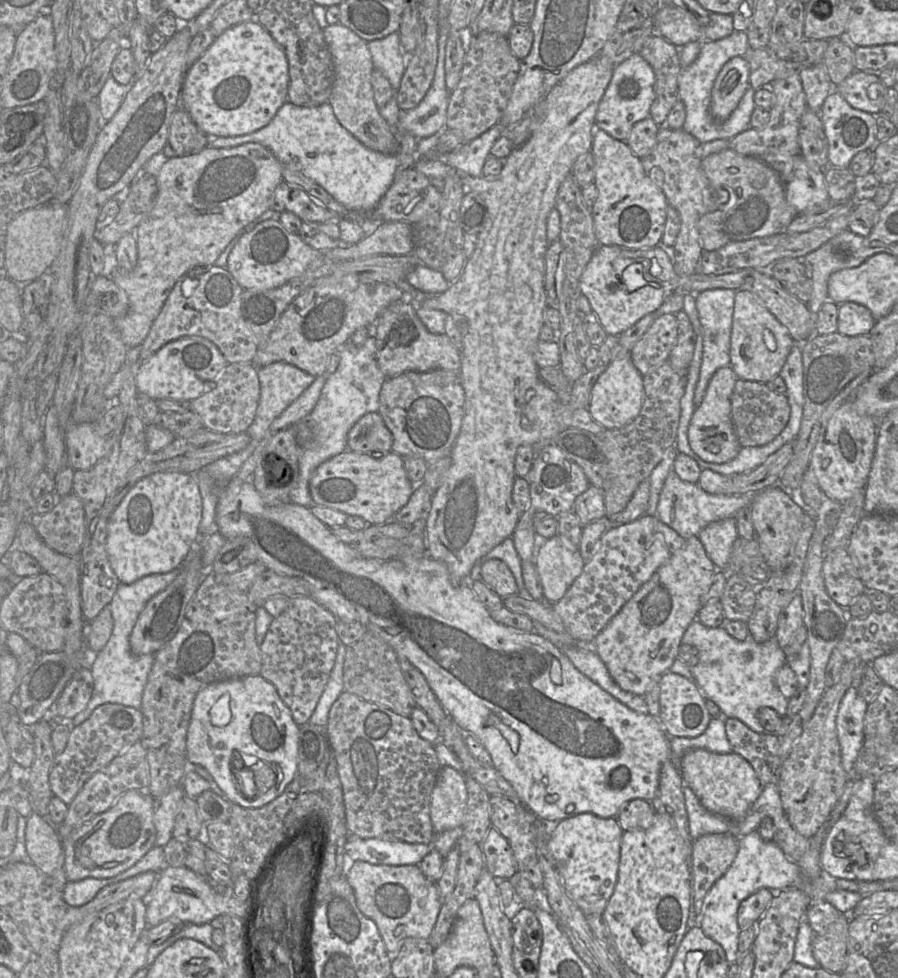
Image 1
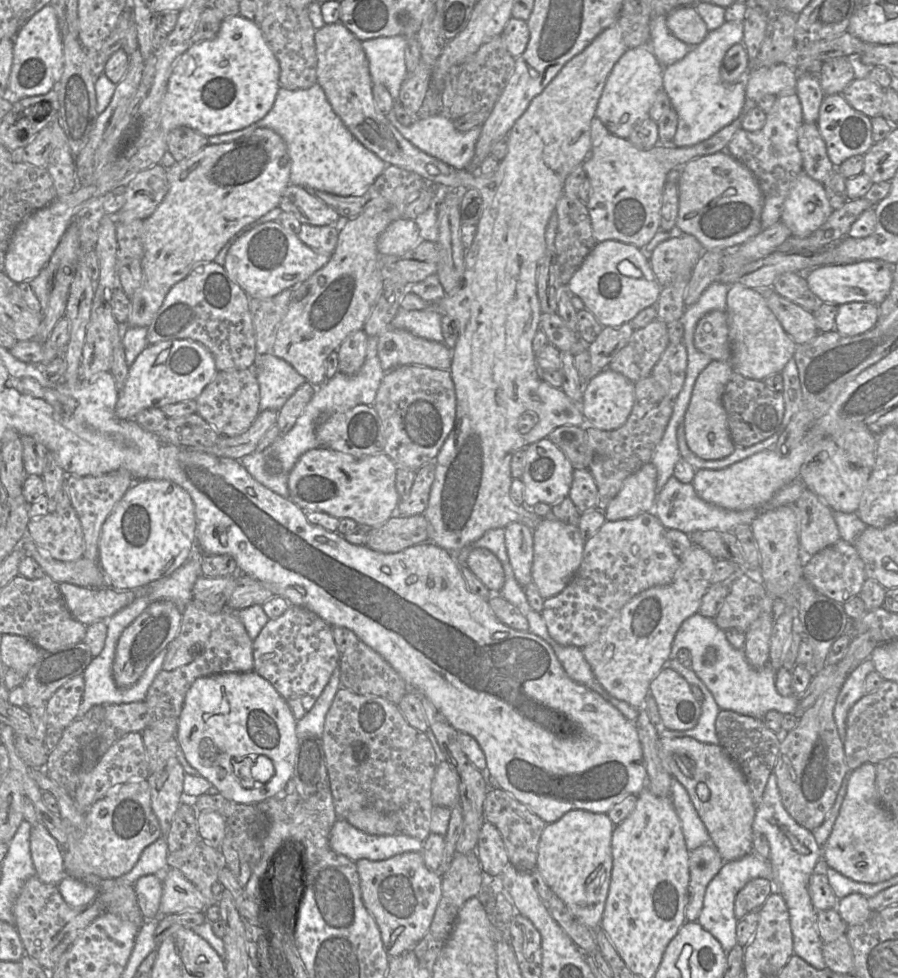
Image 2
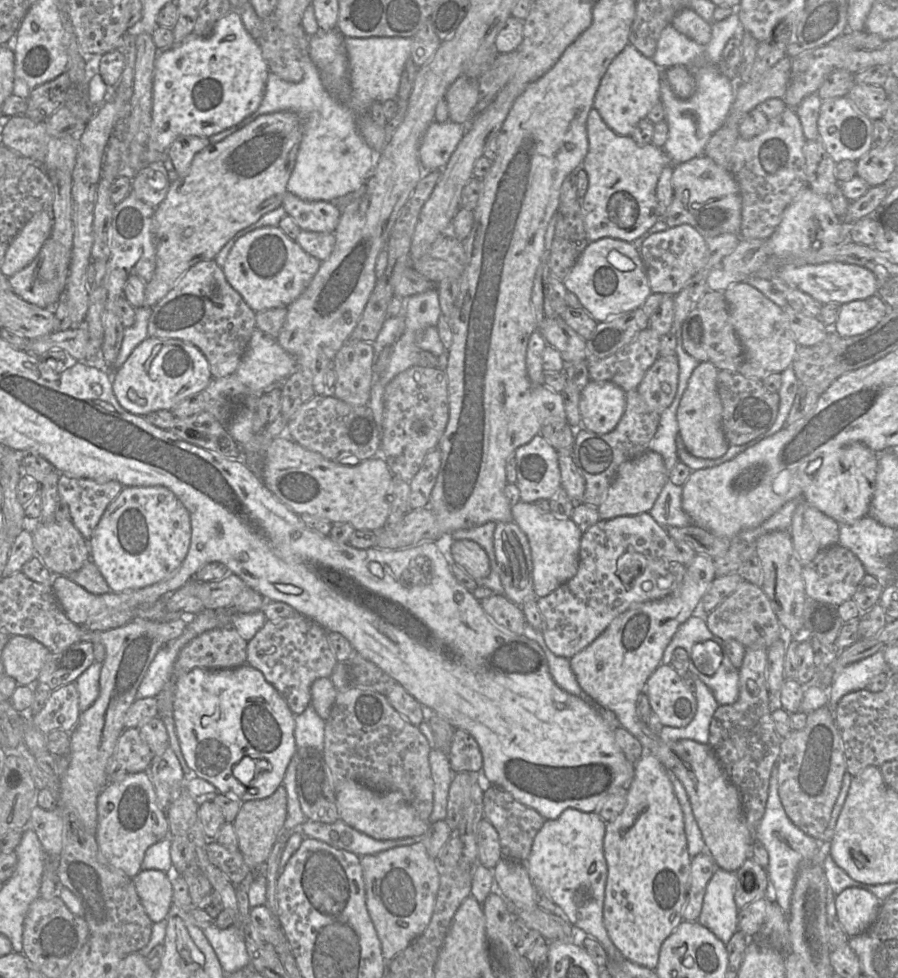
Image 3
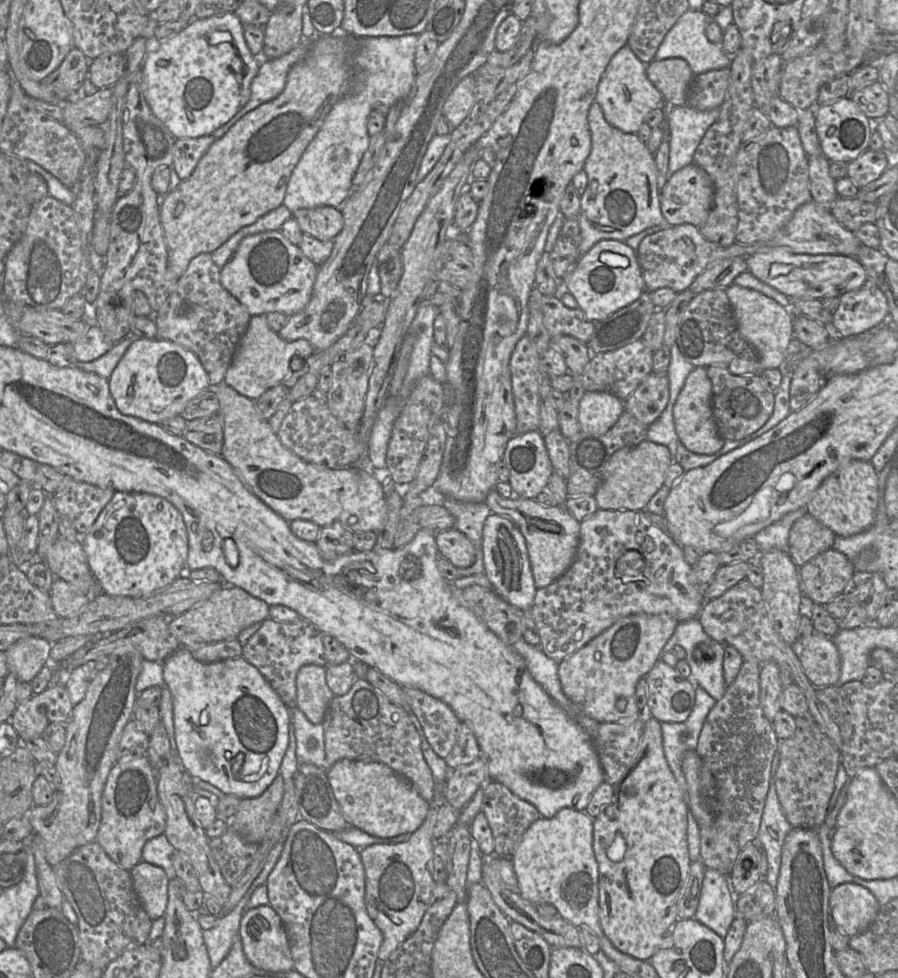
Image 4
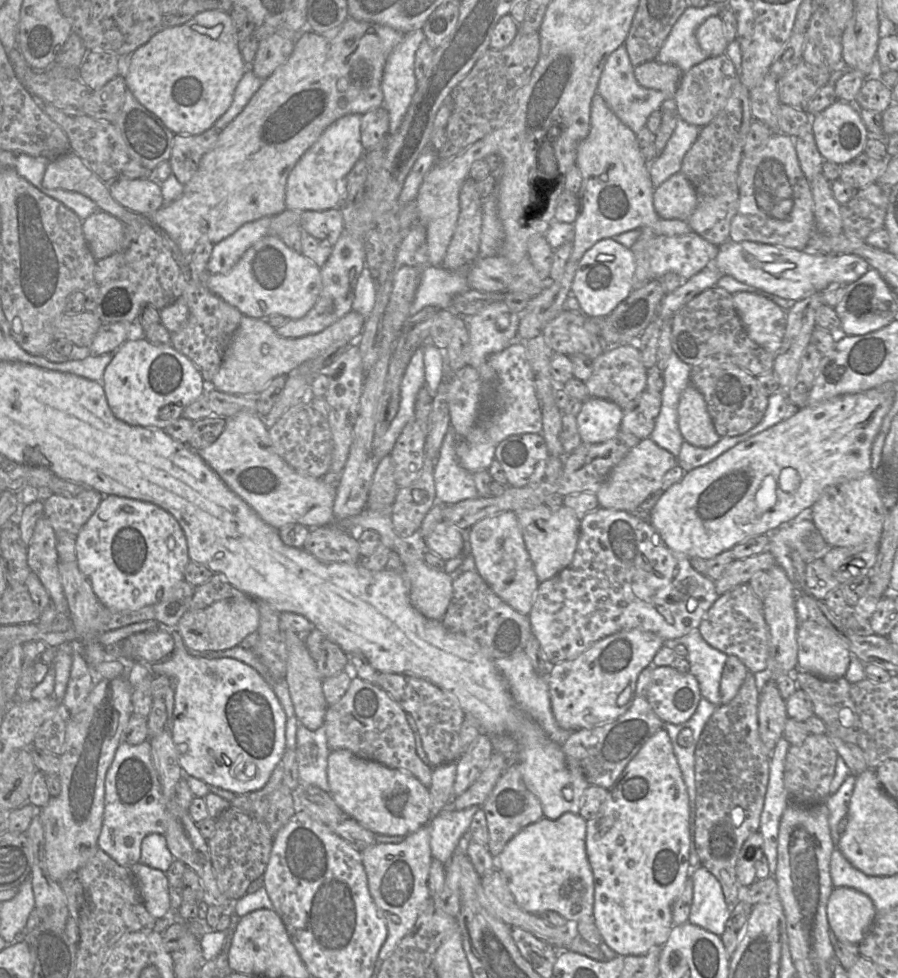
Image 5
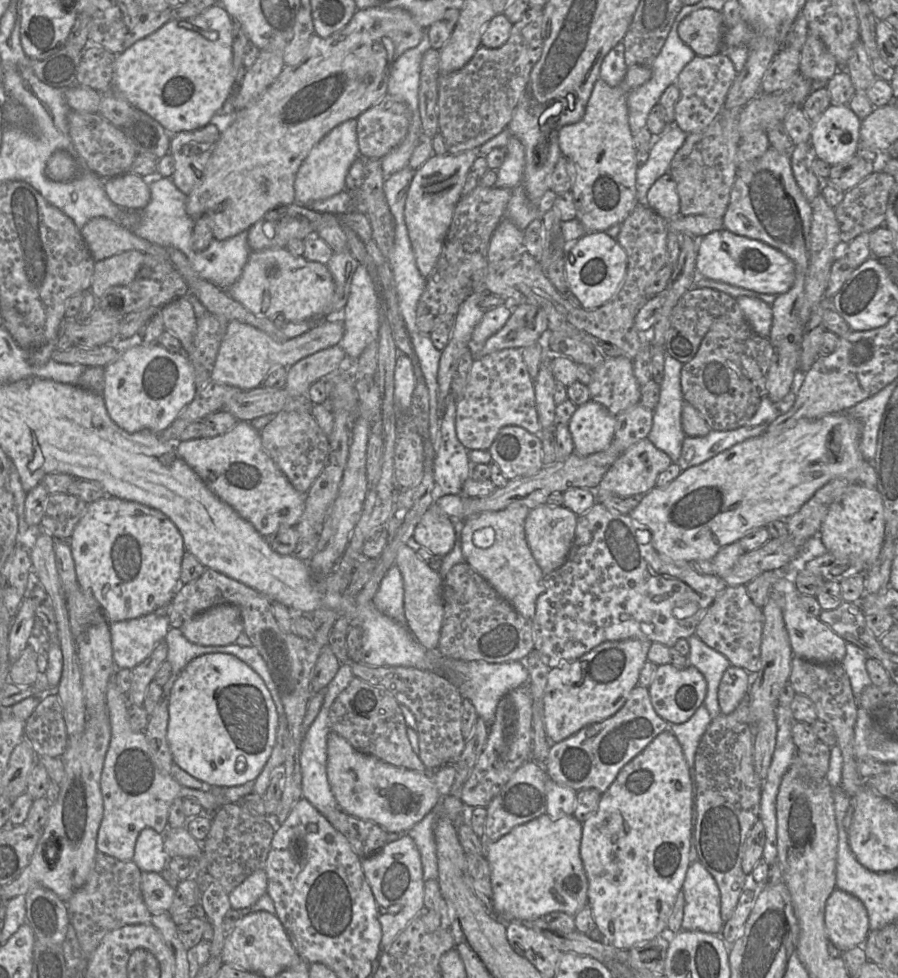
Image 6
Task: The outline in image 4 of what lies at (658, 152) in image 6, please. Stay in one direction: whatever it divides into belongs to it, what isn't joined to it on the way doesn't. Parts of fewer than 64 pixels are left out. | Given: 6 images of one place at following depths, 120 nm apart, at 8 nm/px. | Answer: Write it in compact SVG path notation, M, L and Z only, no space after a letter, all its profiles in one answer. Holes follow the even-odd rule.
M689 105L669 108L669 175L693 163L696 148L719 114L720 108L706 111Z

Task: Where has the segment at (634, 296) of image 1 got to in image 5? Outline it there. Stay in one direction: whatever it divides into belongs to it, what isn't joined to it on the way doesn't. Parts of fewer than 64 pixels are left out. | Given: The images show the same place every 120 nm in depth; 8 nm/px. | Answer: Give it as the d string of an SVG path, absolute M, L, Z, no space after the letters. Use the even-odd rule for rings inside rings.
M612 238L602 239L581 258L572 283L572 294L587 316L606 317L632 292L635 269L635 258L630 248Z

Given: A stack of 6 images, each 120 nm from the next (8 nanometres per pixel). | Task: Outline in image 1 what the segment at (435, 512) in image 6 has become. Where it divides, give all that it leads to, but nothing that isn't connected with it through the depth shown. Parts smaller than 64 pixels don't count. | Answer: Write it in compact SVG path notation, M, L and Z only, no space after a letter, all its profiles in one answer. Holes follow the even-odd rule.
M500 559L484 561L481 564L480 578L499 597L506 598L518 593L517 583L511 570Z

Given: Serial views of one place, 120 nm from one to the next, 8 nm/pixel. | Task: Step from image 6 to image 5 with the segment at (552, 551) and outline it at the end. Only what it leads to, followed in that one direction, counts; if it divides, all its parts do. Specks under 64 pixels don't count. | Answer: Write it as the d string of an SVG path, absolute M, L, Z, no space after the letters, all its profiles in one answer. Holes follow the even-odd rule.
M544 504L532 509L515 511L524 543L539 583L545 582L567 568L573 560L580 536L580 519L564 506L551 510Z

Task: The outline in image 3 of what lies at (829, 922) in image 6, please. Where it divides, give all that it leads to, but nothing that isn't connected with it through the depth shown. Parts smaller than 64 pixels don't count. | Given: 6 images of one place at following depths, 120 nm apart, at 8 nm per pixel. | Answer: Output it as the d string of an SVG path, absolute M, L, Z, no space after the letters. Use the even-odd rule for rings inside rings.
M849 887L835 896L836 917L848 937L865 932L876 920L882 902L868 890Z

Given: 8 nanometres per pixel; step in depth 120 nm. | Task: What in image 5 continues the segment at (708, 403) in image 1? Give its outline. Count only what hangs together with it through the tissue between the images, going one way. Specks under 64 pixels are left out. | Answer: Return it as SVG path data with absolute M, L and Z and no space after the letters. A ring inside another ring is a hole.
M692 384L680 397L678 423L684 440L693 446L708 448L721 439L714 428L704 396Z

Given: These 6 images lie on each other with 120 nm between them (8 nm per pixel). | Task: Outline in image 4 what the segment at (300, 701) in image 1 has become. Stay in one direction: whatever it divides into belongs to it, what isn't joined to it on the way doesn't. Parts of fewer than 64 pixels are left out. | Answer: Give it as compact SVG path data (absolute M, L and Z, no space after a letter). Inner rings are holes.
M268 617L261 623L259 630L244 644L242 657L259 670L288 708L297 708L296 676L298 670L307 664L322 667L328 665L324 654L323 634L326 633L322 633L313 623L303 618L296 622L286 623Z

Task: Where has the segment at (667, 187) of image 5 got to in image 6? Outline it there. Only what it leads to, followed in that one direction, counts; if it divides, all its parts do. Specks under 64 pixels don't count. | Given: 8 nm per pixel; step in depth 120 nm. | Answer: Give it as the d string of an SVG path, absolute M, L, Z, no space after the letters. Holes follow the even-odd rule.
M669 172L658 178L648 190L647 203L667 221L681 216L676 183Z

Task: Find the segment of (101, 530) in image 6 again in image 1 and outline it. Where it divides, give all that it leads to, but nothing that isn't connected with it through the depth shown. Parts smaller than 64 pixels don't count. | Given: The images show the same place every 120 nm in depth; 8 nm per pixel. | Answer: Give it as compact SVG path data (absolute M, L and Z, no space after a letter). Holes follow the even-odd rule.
M157 472L139 480L114 510L108 522L107 554L119 581L131 584L147 575L178 569L193 543L199 540L202 508L202 496L195 474Z

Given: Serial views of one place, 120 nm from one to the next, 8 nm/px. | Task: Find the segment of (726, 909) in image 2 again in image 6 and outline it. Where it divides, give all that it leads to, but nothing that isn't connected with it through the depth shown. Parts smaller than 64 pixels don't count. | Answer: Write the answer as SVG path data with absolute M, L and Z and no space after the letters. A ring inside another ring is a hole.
M699 860L690 863L681 891L685 900L681 924L682 930L720 935L724 925L720 914L720 891L713 876Z

